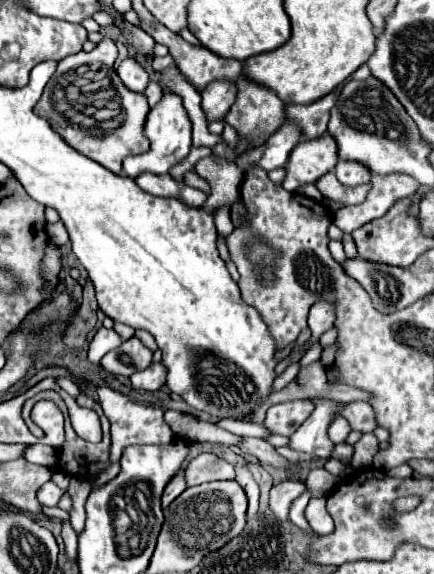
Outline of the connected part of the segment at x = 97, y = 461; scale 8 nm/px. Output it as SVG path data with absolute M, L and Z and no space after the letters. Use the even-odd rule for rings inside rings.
M48 390L48 392L40 392L40 394L36 394L36 396L32 396L32 398L28 398L26 402L24 402L24 422L28 424L29 430L32 432L34 436L36 436L36 429L41 429L34 422L32 422L32 418L30 418L30 410L32 410L34 404L38 402L38 400L52 400L52 402L56 402L58 407L62 410L64 418L65 418L65 435L66 435L66 446L62 448L62 452L60 452L60 460L58 460L58 468L60 470L64 470L64 472L68 472L68 474L72 474L72 476L86 476L88 474L88 478L92 478L92 476L98 476L100 472L102 472L102 468L106 468L108 464L110 464L110 460L108 460L108 448L110 448L110 424L108 424L108 418L104 416L104 412L102 412L102 408L100 408L100 404L98 402L94 402L92 398L87 396L84 392L81 392L77 397L77 403L80 406L90 408L100 416L100 422L102 422L102 432L104 432L104 438L102 438L102 442L98 442L98 444L92 444L92 442L86 442L86 440L82 440L74 429L71 427L71 422L68 414L67 407L56 394L56 392L52 392L52 390Z

